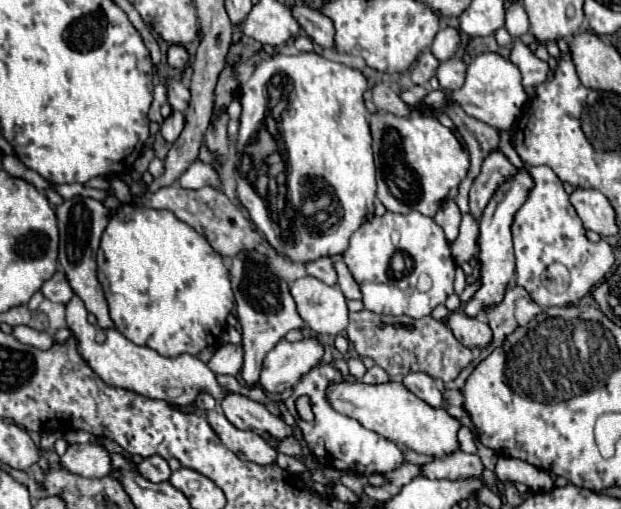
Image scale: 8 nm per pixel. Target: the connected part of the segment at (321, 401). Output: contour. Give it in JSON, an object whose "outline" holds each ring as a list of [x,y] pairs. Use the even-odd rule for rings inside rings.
{"outline":[[[321,361],[307,375],[301,377],[301,381],[293,387],[291,397],[285,401],[287,409],[291,411],[291,415],[295,419],[295,425],[299,427],[299,431],[301,431],[307,447],[311,449],[313,457],[321,465],[333,465],[333,469],[337,469],[337,471],[351,471],[351,473],[365,475],[365,477],[369,477],[373,473],[391,473],[391,471],[399,469],[405,463],[405,455],[393,441],[377,435],[375,431],[365,429],[359,421],[355,421],[347,415],[341,415],[331,407],[331,403],[327,399],[329,385],[341,383],[341,381],[343,381],[341,371],[333,363]],[[299,393],[307,393],[311,397],[311,407],[315,413],[313,423],[301,421],[295,413],[295,399],[299,397]]]}

